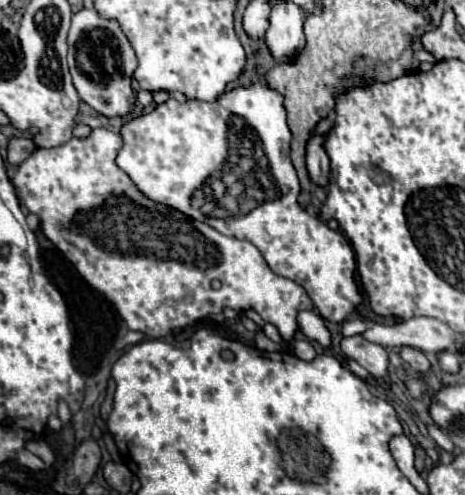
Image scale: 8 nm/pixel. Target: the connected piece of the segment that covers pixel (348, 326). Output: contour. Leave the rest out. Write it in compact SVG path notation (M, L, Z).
M347 319L347 321L343 321L343 335L345 335L345 337L359 335L359 333L365 331L365 329L367 329L365 319Z

